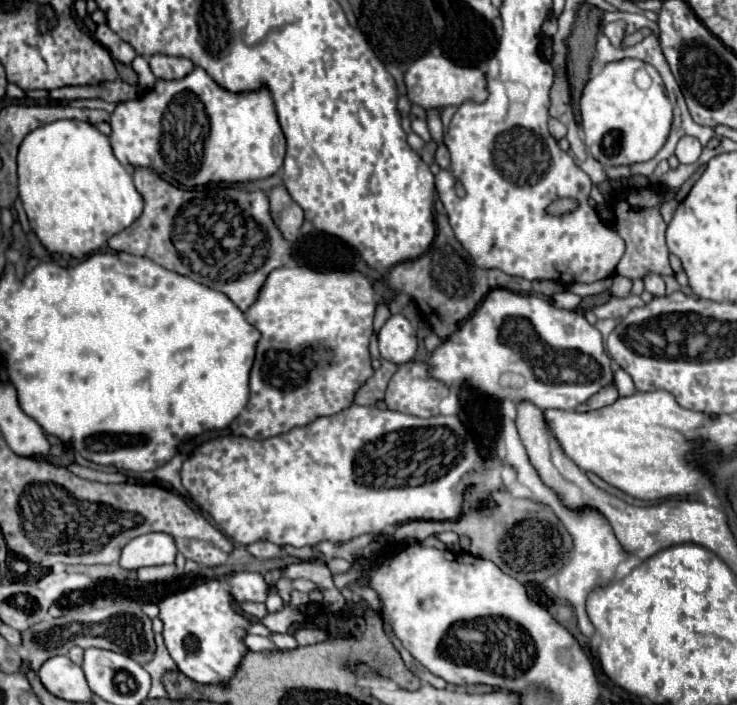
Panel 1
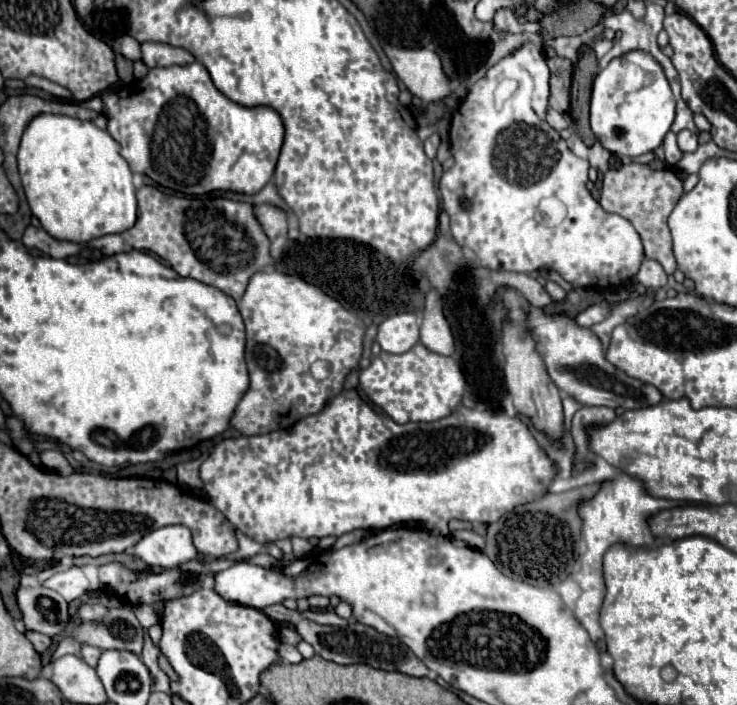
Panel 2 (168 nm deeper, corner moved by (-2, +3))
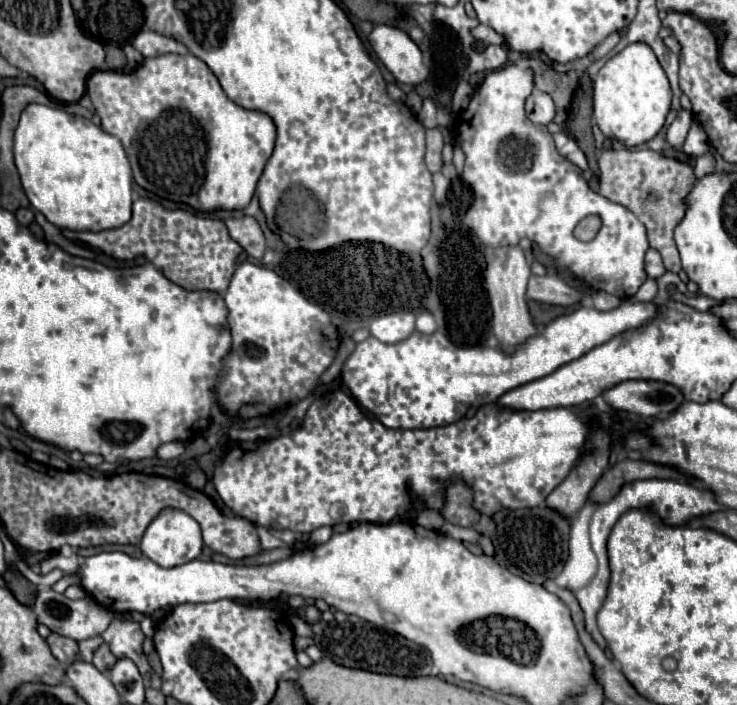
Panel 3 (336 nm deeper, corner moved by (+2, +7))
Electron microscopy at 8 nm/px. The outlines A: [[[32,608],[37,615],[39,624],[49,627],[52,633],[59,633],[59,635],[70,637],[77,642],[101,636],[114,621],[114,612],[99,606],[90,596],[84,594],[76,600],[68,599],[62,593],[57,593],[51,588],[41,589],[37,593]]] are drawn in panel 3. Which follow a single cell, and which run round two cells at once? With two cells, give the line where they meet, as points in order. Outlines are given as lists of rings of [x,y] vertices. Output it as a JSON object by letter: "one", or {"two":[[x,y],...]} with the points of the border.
{"A":"one"}

